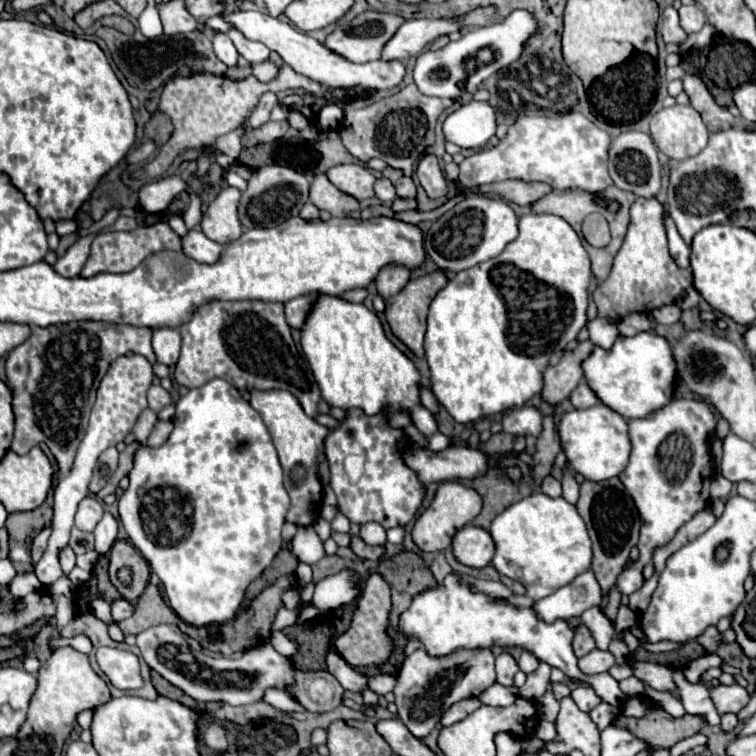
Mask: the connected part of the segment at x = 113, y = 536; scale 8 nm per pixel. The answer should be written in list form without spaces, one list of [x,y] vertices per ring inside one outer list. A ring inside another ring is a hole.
[[[105,511],[102,519],[98,522],[96,530],[94,530],[94,538],[96,538],[96,552],[102,556],[106,552],[110,552],[112,544],[116,542],[118,534],[118,522],[114,516]]]

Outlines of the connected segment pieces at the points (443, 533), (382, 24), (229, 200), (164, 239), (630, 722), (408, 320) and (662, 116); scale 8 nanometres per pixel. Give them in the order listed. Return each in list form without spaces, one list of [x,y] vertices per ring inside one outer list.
[[[442,482],[434,502],[426,508],[426,512],[416,520],[412,530],[412,540],[422,552],[438,552],[446,550],[462,526],[470,524],[482,510],[482,498],[474,488],[468,488],[460,482]]]
[[[368,10],[356,16],[352,22],[338,26],[326,38],[326,46],[352,62],[380,60],[384,44],[396,34],[396,28],[400,28],[404,20],[406,18],[396,14]]]
[[[224,188],[218,198],[208,206],[202,218],[202,232],[220,244],[230,244],[242,236],[242,224],[238,220],[238,202],[240,190],[238,188]]]
[[[158,222],[152,226],[144,226],[144,228],[136,228],[132,232],[106,232],[106,234],[98,234],[92,242],[92,250],[90,250],[90,258],[86,262],[86,266],[82,268],[80,276],[82,278],[92,278],[96,274],[120,274],[120,272],[132,272],[132,268],[136,268],[146,256],[160,252],[160,250],[182,250],[180,248],[180,236],[172,232],[172,228],[166,222]]]
[[[652,708],[644,718],[618,716],[612,724],[632,732],[638,740],[644,740],[650,750],[672,748],[680,740],[694,736],[706,726],[700,716],[686,714],[682,718],[672,718],[662,708]]]
[[[436,270],[432,274],[424,274],[420,278],[414,278],[406,284],[406,288],[388,298],[386,300],[386,318],[388,324],[392,328],[392,332],[416,354],[416,356],[424,356],[424,336],[426,336],[426,316],[428,316],[428,306],[432,302],[432,298],[448,284],[448,276],[444,274],[444,270]]]
[[[688,104],[662,108],[650,122],[656,146],[672,160],[686,160],[702,152],[708,144],[708,128],[700,114]]]

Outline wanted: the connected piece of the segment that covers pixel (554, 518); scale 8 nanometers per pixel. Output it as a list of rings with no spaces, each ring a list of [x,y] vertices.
[[[534,492],[498,514],[488,532],[496,544],[492,560],[496,572],[526,588],[526,600],[522,606],[532,606],[540,598],[550,596],[590,568],[592,544],[586,524],[580,520],[576,508],[564,498],[550,498],[544,492]]]

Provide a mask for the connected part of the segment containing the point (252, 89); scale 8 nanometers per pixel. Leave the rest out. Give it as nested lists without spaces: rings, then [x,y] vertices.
[[[284,64],[280,68],[278,76],[268,84],[258,82],[254,76],[240,80],[240,82],[234,82],[234,80],[228,80],[224,76],[212,76],[212,74],[196,74],[196,76],[190,76],[190,78],[170,80],[162,90],[160,112],[164,112],[172,120],[174,132],[172,132],[170,140],[160,146],[154,160],[148,162],[144,166],[144,170],[140,170],[138,176],[150,176],[152,178],[152,176],[164,174],[168,170],[168,166],[172,164],[174,156],[178,156],[180,150],[214,144],[220,136],[236,130],[248,118],[248,114],[256,106],[260,94],[280,92],[280,90],[286,90],[286,88],[302,88],[302,90],[316,94],[316,96],[324,94],[322,84],[316,84],[316,80],[308,80],[308,76],[300,76],[298,72],[288,68],[288,64]]]

